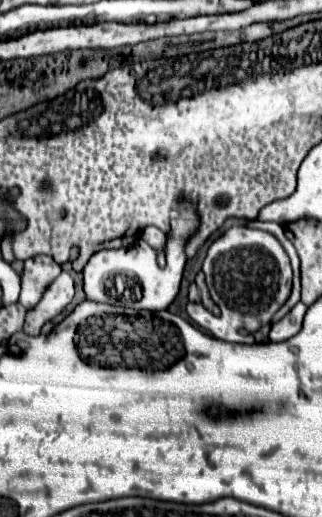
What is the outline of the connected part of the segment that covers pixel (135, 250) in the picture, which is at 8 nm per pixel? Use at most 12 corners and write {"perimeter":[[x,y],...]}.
{"perimeter":[[180,196],[166,266],[144,240],[84,266],[88,300],[166,310],[176,298],[198,202]]}

